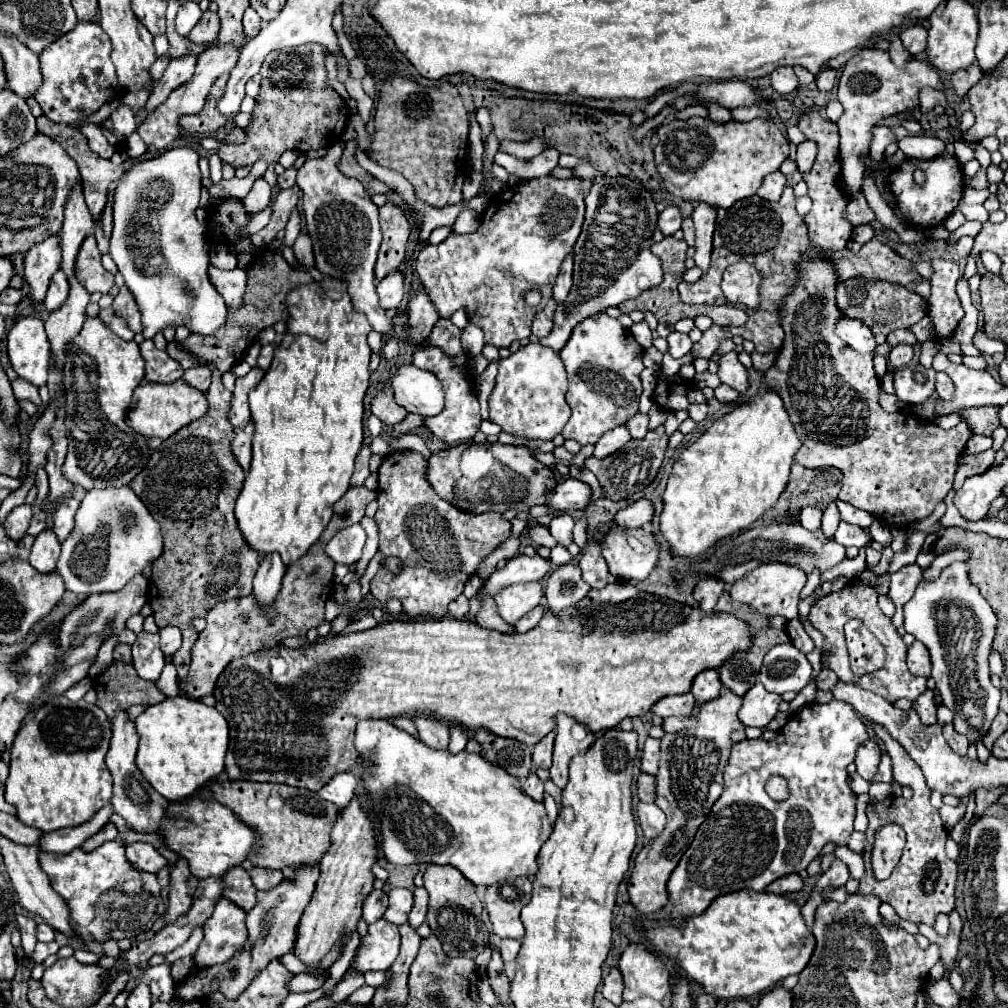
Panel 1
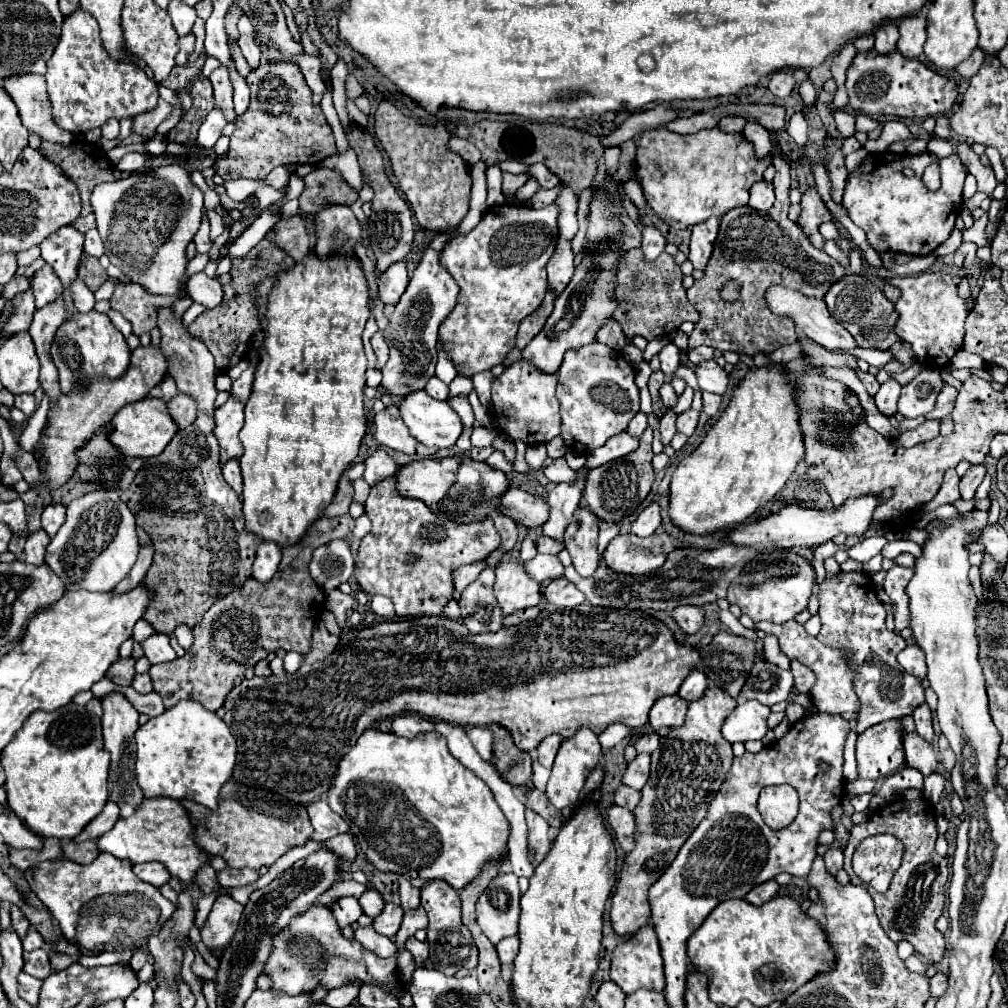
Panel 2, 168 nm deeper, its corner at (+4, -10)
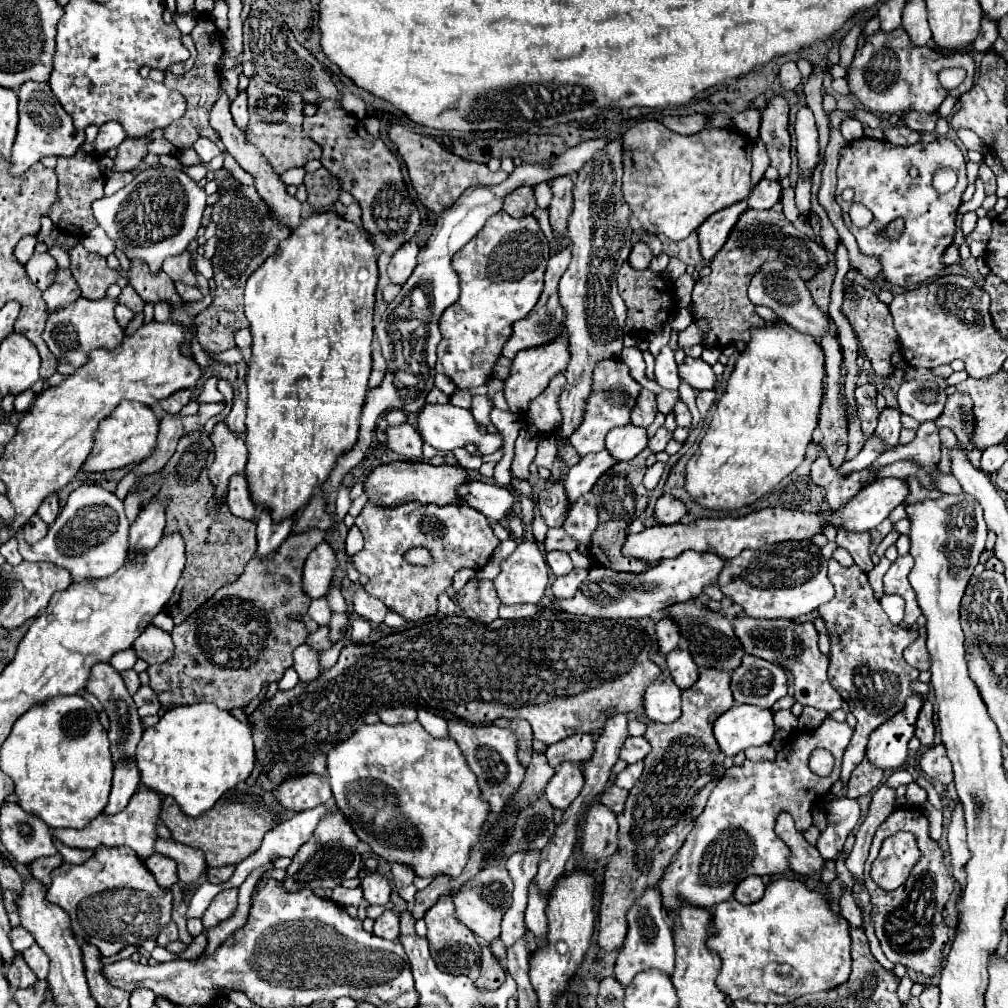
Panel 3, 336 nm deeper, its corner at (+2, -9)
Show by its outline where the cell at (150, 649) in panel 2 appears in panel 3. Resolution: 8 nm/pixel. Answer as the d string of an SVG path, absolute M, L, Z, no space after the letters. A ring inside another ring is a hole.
M149 624L147 630L133 642L133 648L147 664L163 664L175 654L171 636L153 624Z

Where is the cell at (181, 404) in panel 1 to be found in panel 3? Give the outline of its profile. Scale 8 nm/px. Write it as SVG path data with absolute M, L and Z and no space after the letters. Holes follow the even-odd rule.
M121 402L115 412L101 422L101 430L97 432L95 446L85 462L85 470L89 472L107 472L115 468L123 468L129 464L139 464L149 458L157 448L159 434L159 418L151 406L141 402Z

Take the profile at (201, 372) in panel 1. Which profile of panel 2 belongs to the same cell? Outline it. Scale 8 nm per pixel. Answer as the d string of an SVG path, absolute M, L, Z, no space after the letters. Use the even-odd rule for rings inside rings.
M179 393L177 397L173 397L167 403L167 409L171 411L171 415L175 419L175 425L179 429L189 427L195 421L195 415L197 415L197 403L189 395L183 395L183 393Z

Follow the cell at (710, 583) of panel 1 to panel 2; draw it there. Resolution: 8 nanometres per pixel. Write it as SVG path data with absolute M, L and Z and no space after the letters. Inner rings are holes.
M693 605L675 607L675 609L671 611L671 617L677 621L677 625L683 629L685 635L697 633L699 627L703 625L703 609L693 607Z

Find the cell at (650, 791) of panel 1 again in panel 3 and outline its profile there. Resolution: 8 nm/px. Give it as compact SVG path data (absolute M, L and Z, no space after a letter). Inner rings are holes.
M611 786L611 788L607 788L607 790L601 794L599 802L605 804L605 806L609 806L611 810L615 810L617 814L621 814L623 808L625 808L625 800L627 800L627 796L629 796L629 790Z

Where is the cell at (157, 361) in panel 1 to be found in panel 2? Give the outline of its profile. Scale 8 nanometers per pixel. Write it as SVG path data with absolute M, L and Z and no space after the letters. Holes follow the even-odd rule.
M165 377L163 383L159 383L157 387L153 387L149 395L151 395L151 397L157 397L157 399L169 401L169 399L173 399L177 393L179 393L179 391L177 391L177 387L175 387L175 381L173 381L171 377Z

